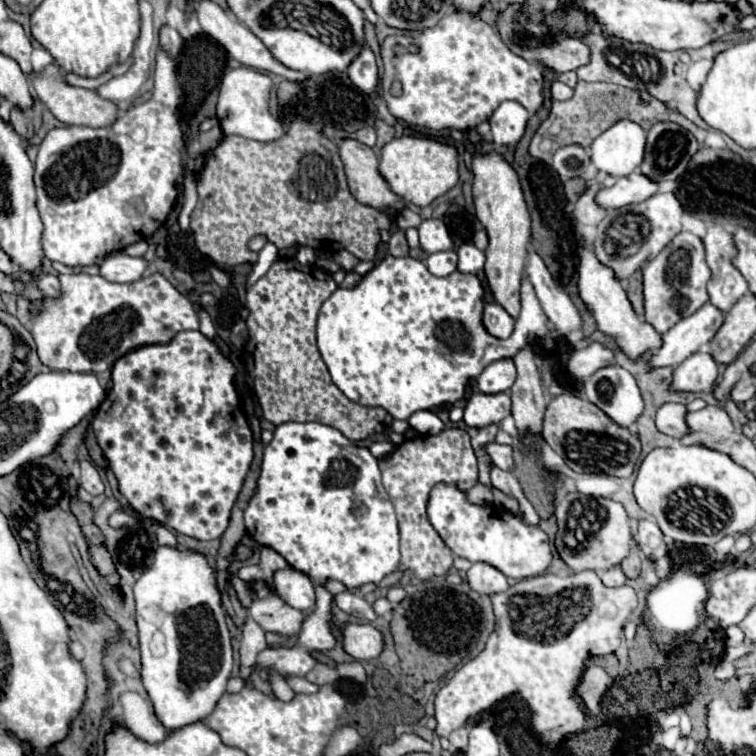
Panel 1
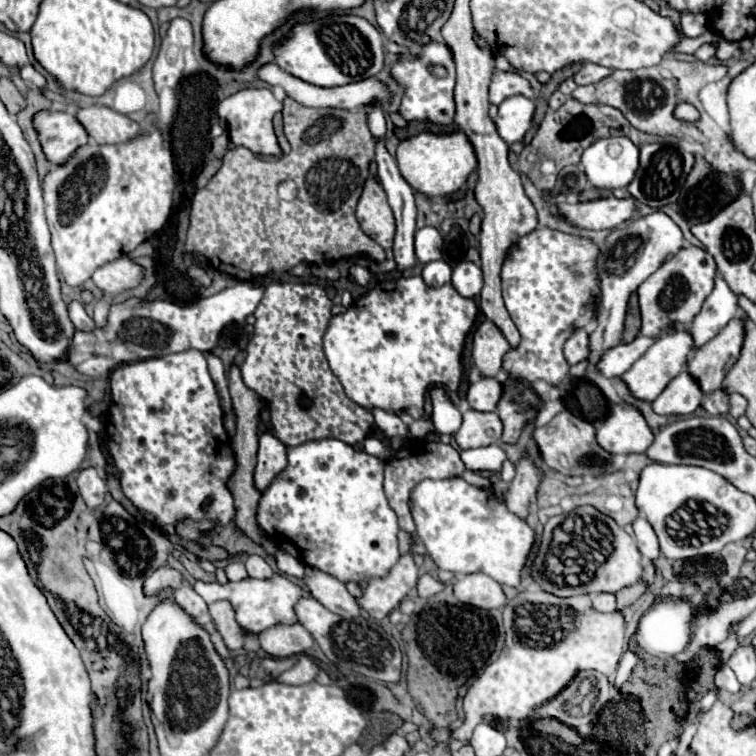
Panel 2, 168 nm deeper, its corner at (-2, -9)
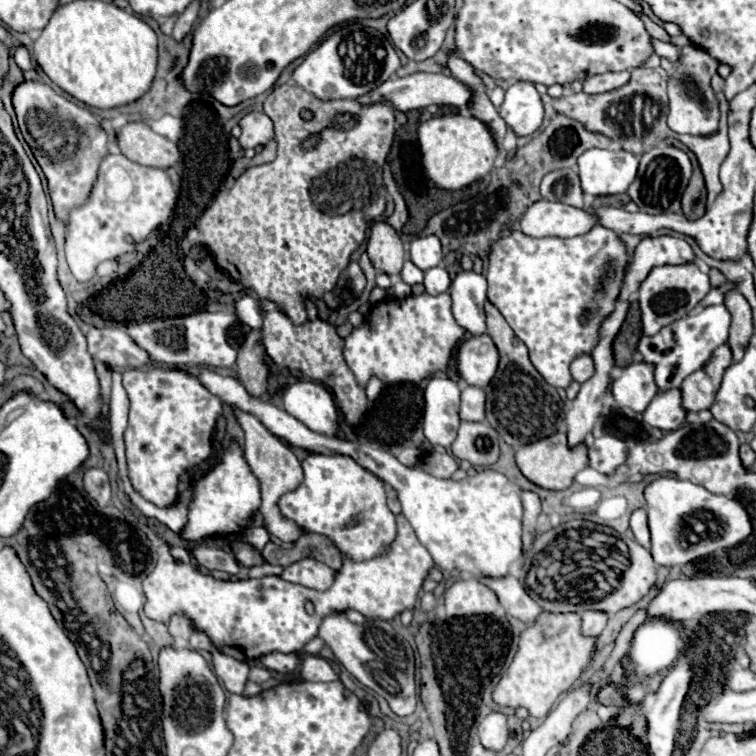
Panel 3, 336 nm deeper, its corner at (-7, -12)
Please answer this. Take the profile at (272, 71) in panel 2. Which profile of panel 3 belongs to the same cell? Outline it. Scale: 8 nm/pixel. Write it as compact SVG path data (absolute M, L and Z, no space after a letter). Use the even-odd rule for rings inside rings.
M412 74L406 78L394 78L384 82L380 88L376 88L376 92L370 92L368 96L358 98L362 104L368 104L372 100L390 100L392 106L396 110L408 112L408 110L418 110L430 104L438 104L438 106L454 106L460 112L468 112L470 104L472 104L472 88L462 84L460 80L446 76L446 74Z

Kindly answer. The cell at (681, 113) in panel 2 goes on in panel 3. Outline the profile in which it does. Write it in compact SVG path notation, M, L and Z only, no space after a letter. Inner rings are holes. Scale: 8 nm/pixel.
M690 44L680 48L676 72L668 80L668 100L670 100L668 128L670 130L678 134L690 134L690 136L712 136L718 132L720 106L710 86L710 78L714 76L716 68L718 68L716 60L712 60L706 52Z

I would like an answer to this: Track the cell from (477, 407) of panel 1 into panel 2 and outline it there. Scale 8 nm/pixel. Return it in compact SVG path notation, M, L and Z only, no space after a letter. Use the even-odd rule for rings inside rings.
M467 409L463 413L463 425L455 433L455 441L459 449L473 449L473 447L499 443L501 433L503 433L503 423L497 413Z

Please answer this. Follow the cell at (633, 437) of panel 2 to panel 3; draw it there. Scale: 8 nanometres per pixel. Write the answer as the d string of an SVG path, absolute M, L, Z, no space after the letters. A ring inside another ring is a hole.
M600 436L600 438L588 438L588 466L598 470L600 474L614 474L618 466L624 464L624 452L628 450L628 444L616 436Z

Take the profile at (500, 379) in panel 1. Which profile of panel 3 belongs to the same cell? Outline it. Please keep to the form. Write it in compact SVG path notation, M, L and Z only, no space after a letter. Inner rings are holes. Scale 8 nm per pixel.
M462 386L460 420L484 422L484 390L482 388Z

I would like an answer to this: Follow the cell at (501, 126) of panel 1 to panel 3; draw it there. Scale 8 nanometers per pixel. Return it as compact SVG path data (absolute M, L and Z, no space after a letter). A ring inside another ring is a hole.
M516 82L508 86L506 98L498 112L518 136L534 134L544 118L540 94L530 82Z

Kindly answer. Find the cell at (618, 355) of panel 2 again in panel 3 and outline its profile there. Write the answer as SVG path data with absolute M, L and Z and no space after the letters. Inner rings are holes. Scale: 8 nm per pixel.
M728 282L726 286L722 286L722 288L714 288L702 302L700 302L700 306L712 306L712 304L720 304L722 300L724 300L724 292L728 290L728 288L734 288L734 284L732 282Z

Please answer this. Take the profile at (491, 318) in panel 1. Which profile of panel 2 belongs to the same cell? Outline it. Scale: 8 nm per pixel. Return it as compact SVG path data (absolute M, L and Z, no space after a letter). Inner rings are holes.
M485 319L473 335L473 347L471 347L473 367L483 377L499 377L503 355L509 349L511 345L501 333L501 329L493 321Z

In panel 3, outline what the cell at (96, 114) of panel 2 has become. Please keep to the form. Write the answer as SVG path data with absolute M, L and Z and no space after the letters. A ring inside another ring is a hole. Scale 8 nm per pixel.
M128 122L118 134L118 146L126 158L152 168L176 168L182 154L176 144L156 134L144 122Z

